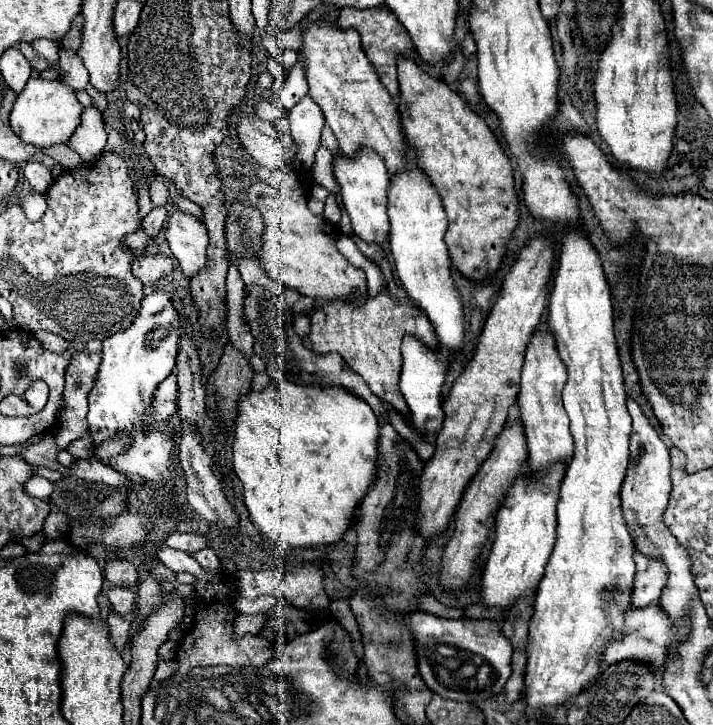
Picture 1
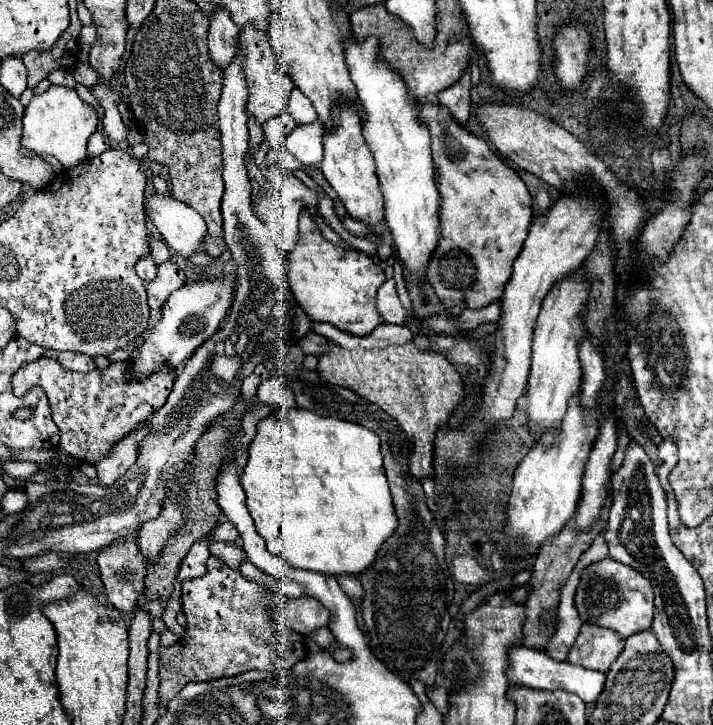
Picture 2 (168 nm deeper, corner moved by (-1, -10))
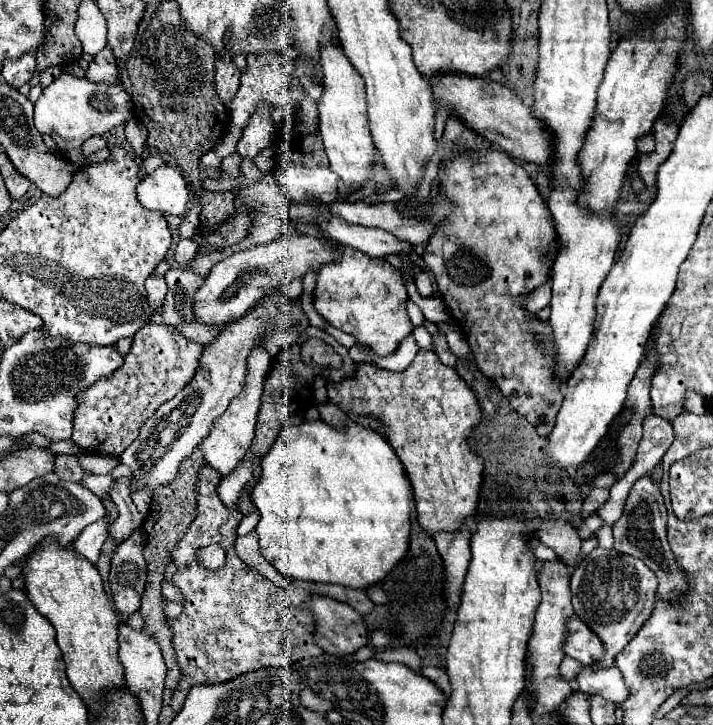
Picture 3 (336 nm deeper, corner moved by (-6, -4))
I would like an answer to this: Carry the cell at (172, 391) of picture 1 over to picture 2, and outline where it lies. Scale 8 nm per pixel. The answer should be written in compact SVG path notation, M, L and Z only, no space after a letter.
M141 424L139 430L131 432L129 436L125 436L119 444L113 446L113 450L109 452L107 458L103 458L99 464L97 464L97 478L105 484L105 486L111 486L117 478L121 478L127 468L135 462L137 458L137 446L139 446L139 440L143 436L149 434L149 428L145 424Z

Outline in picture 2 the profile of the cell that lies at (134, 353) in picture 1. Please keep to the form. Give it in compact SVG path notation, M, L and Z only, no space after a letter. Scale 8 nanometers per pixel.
M223 274L221 278L191 282L191 284L185 284L183 288L175 290L163 306L163 314L161 314L159 324L153 330L147 332L145 344L141 348L137 348L135 354L131 356L131 374L133 374L133 378L149 376L149 374L157 372L167 362L173 368L185 364L189 360L189 356L209 336L213 336L219 330L221 322L227 318L229 308L233 304L235 286L237 286L237 280Z

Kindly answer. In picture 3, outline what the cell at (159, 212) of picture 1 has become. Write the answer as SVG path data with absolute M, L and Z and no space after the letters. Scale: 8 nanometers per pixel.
M150 274L146 278L146 292L148 292L148 302L150 306L156 310L162 306L162 300L166 296L166 282L164 278L156 276L156 274Z

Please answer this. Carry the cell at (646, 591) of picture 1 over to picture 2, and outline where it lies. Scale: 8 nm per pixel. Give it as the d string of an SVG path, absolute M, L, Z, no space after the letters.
M613 558L589 564L581 570L581 580L575 592L575 608L583 622L609 628L623 640L631 634L643 632L653 620L653 588L635 568L625 566Z

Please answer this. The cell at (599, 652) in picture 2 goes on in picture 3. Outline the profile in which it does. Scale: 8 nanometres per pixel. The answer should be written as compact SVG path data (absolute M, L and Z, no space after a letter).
M576 616L570 618L568 622L568 638L564 644L564 652L578 660L584 666L592 666L598 658L602 658L602 654L606 654L606 648L602 646L602 640Z

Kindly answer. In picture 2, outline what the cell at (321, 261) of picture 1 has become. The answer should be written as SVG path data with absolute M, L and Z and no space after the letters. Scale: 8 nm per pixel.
M301 210L299 238L289 258L291 290L313 322L327 322L353 336L367 336L375 326L383 324L377 312L377 290L387 280L381 266L377 266L365 252L345 250L323 238L309 212Z

